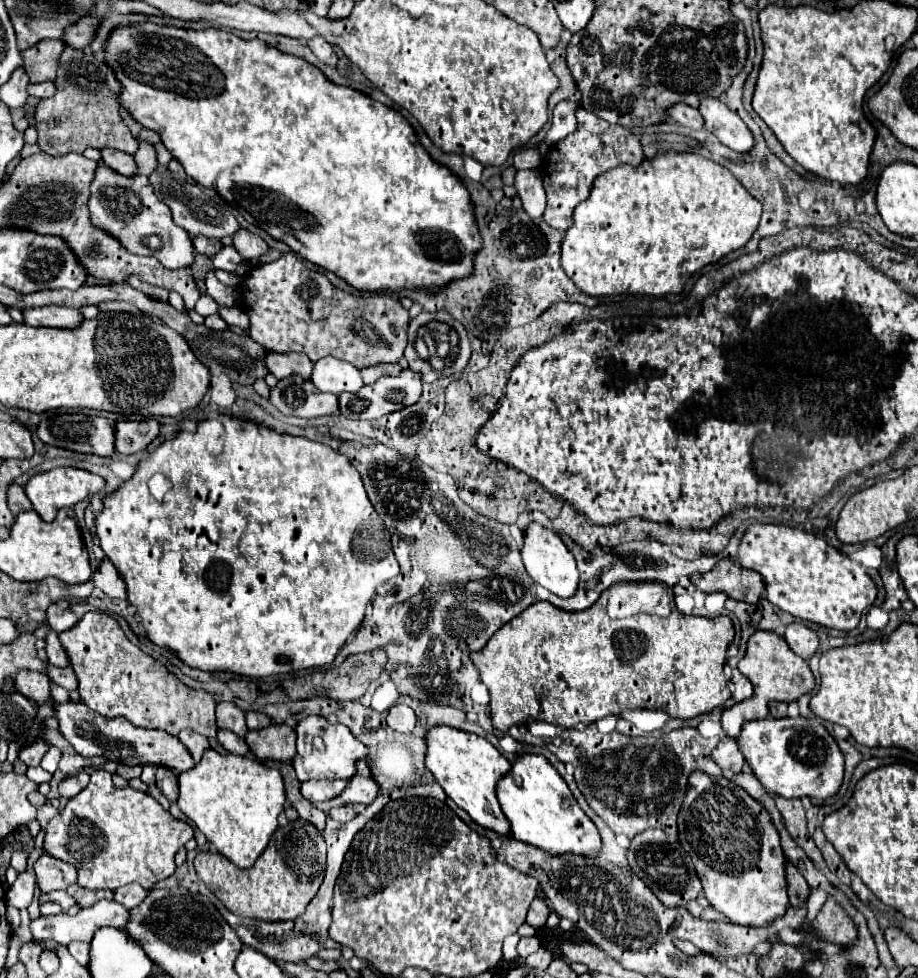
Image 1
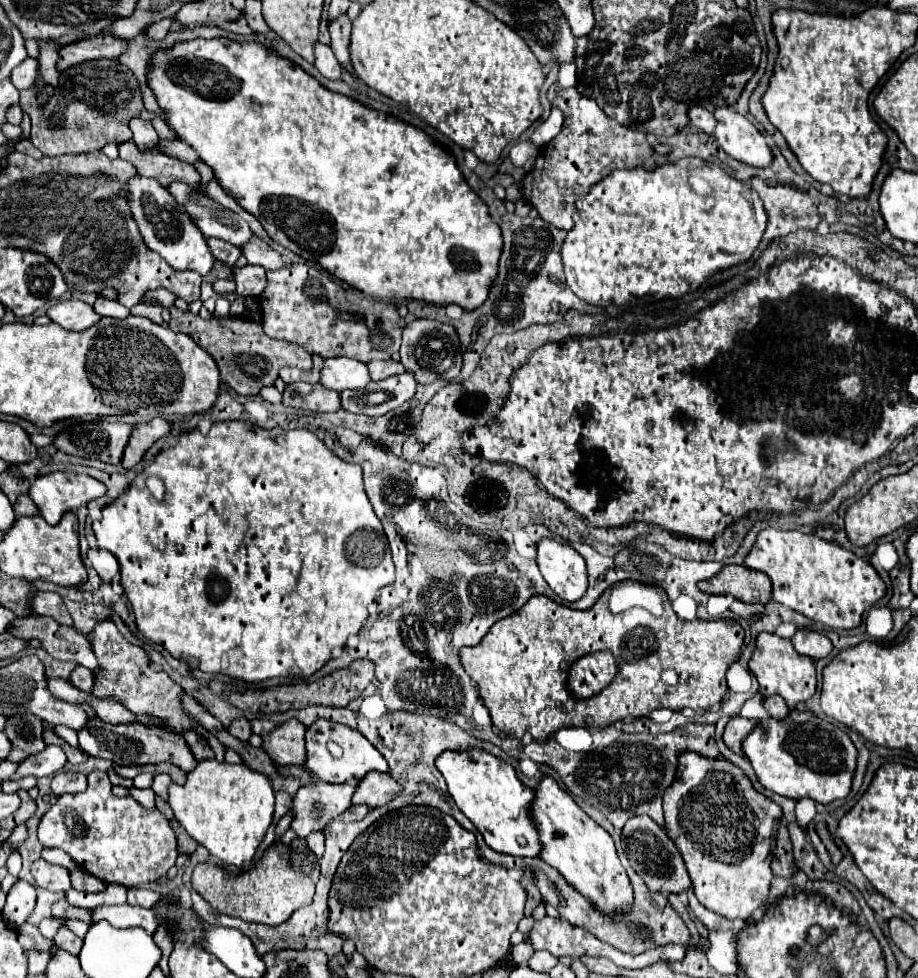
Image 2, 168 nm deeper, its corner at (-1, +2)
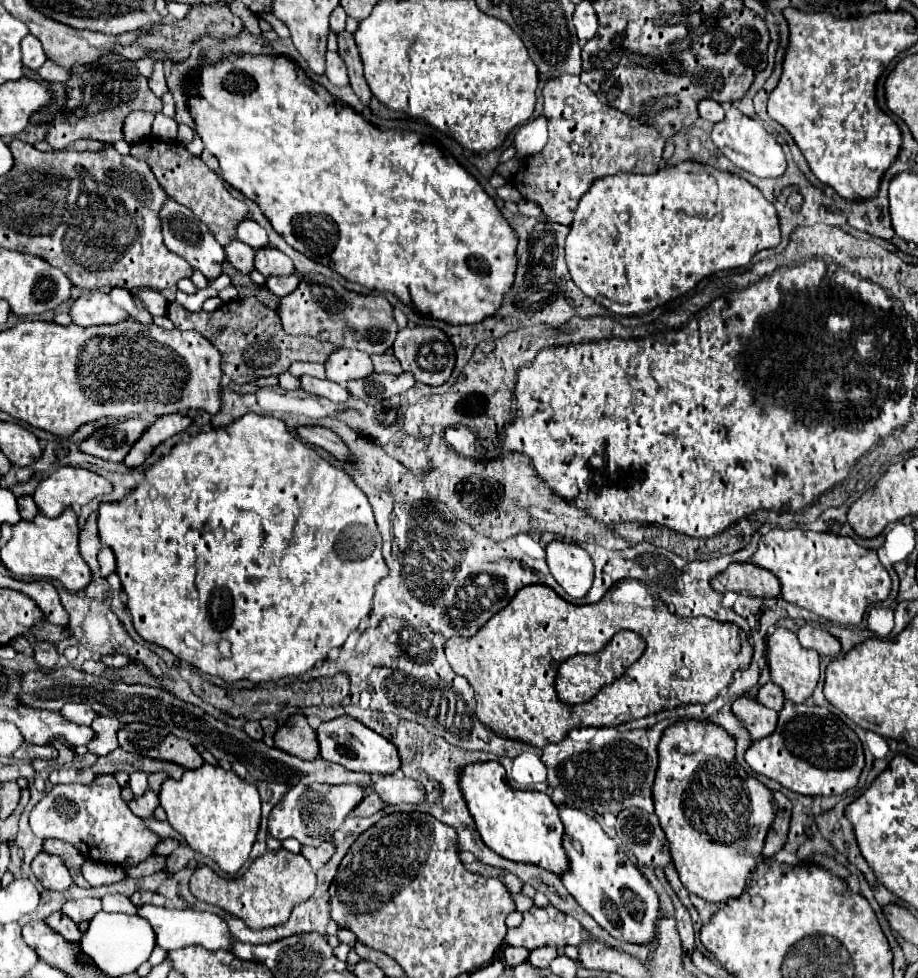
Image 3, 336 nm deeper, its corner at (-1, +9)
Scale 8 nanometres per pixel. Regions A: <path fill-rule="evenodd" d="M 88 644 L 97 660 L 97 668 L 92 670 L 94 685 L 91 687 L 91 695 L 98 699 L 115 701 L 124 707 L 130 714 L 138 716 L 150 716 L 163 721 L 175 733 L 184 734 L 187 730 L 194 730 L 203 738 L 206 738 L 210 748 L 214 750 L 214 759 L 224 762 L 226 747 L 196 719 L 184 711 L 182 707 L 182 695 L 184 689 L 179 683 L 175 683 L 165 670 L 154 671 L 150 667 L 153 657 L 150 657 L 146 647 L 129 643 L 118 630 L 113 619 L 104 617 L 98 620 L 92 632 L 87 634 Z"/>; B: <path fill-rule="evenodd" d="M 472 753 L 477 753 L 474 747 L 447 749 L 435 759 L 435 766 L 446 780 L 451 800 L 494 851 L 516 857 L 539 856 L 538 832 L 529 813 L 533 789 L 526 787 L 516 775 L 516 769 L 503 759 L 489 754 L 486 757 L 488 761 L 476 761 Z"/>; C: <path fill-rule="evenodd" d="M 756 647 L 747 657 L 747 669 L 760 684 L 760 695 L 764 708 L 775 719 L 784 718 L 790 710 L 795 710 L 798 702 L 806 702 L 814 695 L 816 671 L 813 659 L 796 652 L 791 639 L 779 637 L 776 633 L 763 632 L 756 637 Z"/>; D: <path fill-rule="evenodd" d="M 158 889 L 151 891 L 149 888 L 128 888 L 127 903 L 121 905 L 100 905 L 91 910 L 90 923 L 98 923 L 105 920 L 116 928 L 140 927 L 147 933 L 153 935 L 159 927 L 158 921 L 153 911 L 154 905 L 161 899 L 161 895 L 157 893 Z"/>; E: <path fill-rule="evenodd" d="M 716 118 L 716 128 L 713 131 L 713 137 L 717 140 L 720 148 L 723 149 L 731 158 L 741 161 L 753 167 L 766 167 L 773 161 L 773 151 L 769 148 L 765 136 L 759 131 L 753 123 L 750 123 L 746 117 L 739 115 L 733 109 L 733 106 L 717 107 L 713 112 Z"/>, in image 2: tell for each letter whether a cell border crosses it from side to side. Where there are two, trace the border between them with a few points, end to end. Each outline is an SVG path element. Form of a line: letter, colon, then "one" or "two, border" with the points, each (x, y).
A: one
B: one
C: two, border (764, 700), (772, 694), (776, 694), (790, 709)
D: two, border (127, 901), (129, 904), (138, 904), (152, 909)
E: one

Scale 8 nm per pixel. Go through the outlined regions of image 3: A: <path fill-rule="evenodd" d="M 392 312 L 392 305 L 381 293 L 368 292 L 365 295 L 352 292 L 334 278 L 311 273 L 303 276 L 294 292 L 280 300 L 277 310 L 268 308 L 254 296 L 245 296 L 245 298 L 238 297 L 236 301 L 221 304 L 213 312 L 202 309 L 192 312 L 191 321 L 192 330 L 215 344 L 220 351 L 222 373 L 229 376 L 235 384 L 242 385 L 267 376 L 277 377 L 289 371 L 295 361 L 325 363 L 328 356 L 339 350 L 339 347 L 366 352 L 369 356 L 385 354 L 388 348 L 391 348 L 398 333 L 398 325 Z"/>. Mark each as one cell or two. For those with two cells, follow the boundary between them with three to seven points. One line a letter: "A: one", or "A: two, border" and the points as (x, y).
A: two, border (277, 310), (281, 325), (287, 333), (302, 334), (323, 341), (329, 341), (338, 347)

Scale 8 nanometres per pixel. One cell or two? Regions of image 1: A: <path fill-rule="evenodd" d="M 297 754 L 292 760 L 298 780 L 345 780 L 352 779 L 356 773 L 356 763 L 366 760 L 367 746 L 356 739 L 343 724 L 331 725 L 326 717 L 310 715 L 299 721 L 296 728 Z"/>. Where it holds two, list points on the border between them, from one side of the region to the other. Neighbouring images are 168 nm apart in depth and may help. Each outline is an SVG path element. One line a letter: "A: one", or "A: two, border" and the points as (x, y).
A: one

